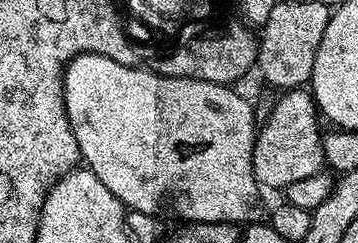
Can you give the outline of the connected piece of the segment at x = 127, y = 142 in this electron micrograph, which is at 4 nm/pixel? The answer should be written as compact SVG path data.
M82 54L76 56L71 62L68 63L68 67L64 70L64 101L66 102L66 114L70 118L70 126L74 130L74 138L78 142L80 147L81 157L86 161L87 167L92 169L94 174L98 174L98 178L102 178L102 186L106 186L106 190L110 190L110 194L114 194L124 204L125 209L133 212L141 212L142 214L154 214L161 218L169 218L173 216L174 219L180 220L176 222L191 222L194 224L209 224L210 222L218 222L219 224L235 224L239 225L240 220L247 221L252 211L256 208L256 195L262 192L262 188L257 184L254 176L254 170L252 169L252 151L254 150L255 140L258 131L258 120L252 117L252 108L243 100L242 97L236 93L235 87L226 84L215 84L214 82L202 82L201 80L187 80L186 78L170 78L169 76L161 76L159 71L152 70L147 72L144 66L133 66L131 64L123 64L122 62L114 62L114 58L106 58L105 56L99 56L98 54Z

